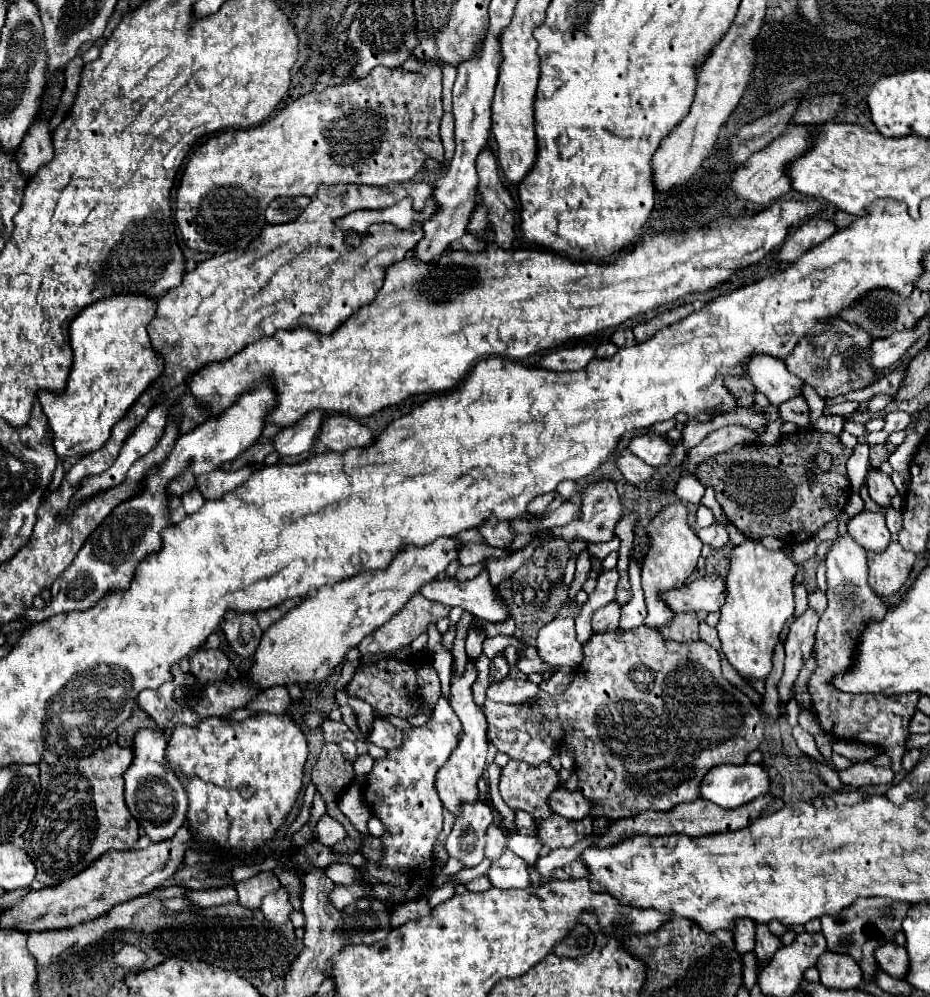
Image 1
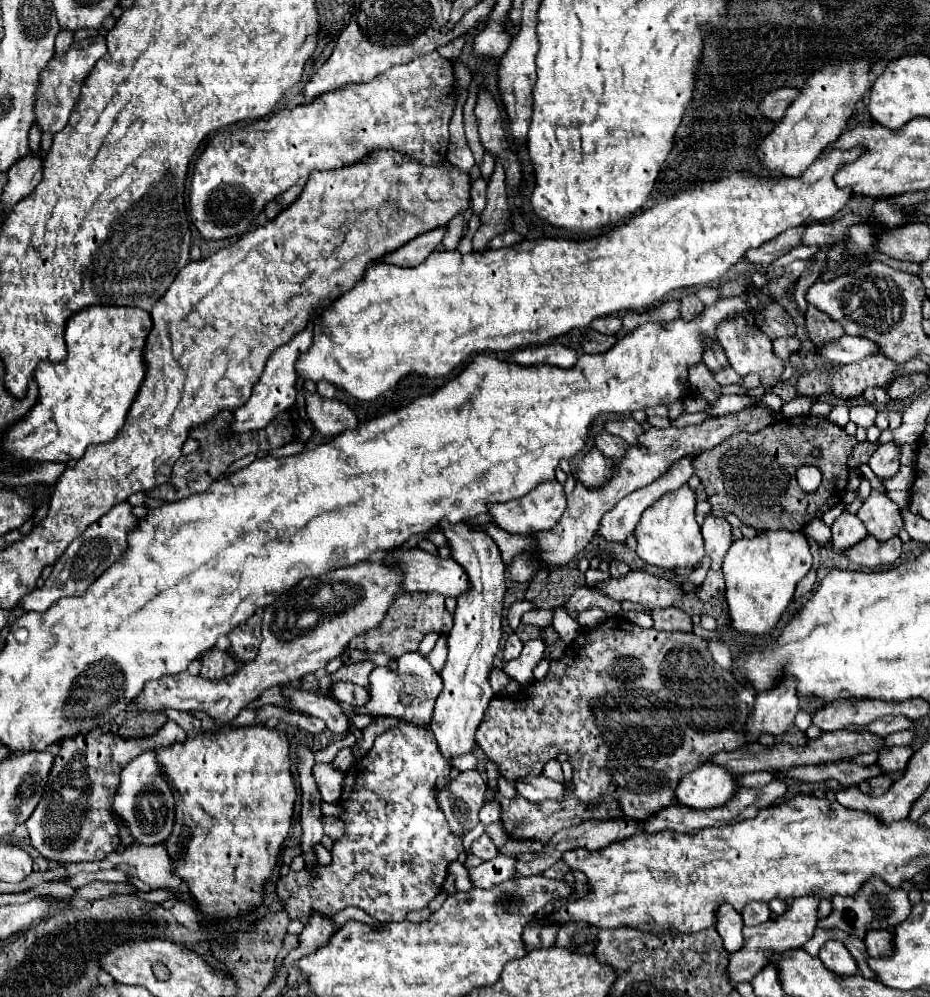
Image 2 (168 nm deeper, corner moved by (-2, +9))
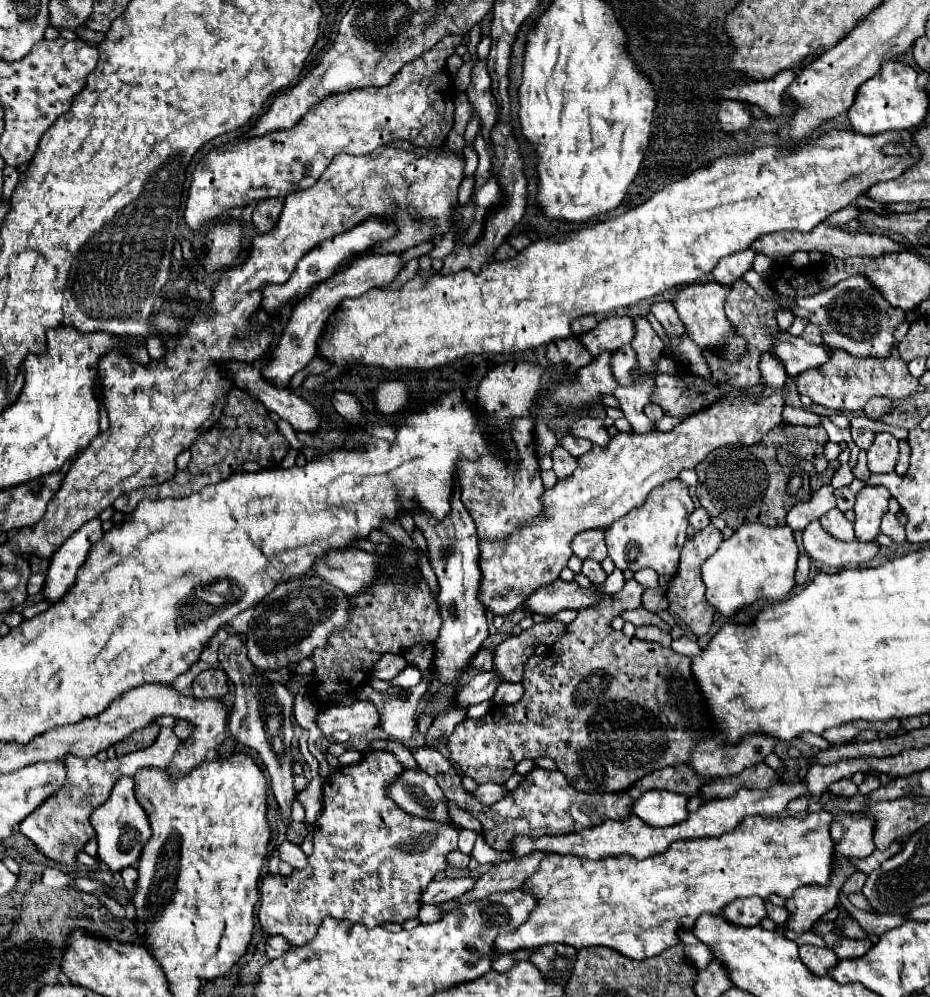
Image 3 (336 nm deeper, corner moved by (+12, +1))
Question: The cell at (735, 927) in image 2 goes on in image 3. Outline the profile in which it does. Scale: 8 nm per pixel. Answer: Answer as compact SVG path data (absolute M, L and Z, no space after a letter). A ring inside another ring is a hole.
M681 931L679 933L681 943L685 945L685 957L689 957L689 961L693 961L693 967L697 967L697 971L705 969L711 961L713 961L713 953L709 951L707 945L703 945L701 941L697 941L697 937L689 931Z

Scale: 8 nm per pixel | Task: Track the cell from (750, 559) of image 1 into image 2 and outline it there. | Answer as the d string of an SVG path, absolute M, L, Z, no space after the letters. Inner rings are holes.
M779 529L779 531L767 531L753 539L743 537L739 541L733 541L733 545L729 547L725 561L723 561L723 575L725 575L725 583L727 583L725 597L729 603L729 611L731 611L731 627L737 633L751 633L751 635L759 635L759 637L773 633L775 625L779 623L781 615L785 613L787 605L793 599L797 583L809 573L811 563L813 563L813 559L811 559L809 543L803 533L791 533L791 531Z

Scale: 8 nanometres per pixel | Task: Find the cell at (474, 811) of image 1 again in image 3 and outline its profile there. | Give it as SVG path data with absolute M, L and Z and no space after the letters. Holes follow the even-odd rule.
M405 769L405 773L389 785L389 799L409 815L451 823L441 787L421 769Z

